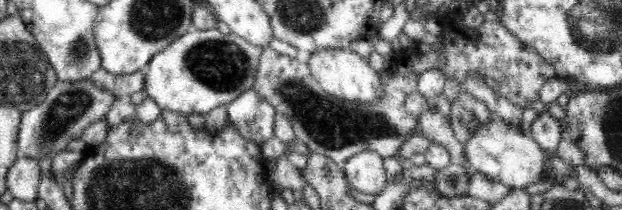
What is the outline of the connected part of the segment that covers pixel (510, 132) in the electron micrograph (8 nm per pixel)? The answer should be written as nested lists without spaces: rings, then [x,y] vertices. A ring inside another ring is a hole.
[[[498,117],[475,131],[474,137],[465,143],[464,156],[475,174],[499,181],[515,190],[544,180],[549,161],[546,151],[531,134],[524,135],[519,127],[511,126]]]

